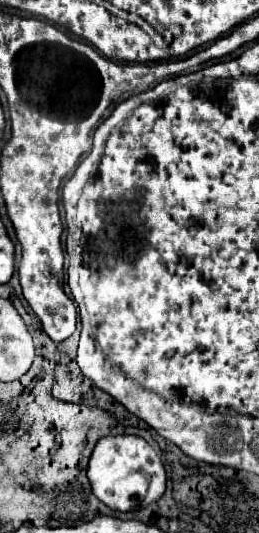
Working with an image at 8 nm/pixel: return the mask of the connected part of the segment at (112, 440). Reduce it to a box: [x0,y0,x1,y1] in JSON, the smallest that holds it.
[86,435,166,511]

